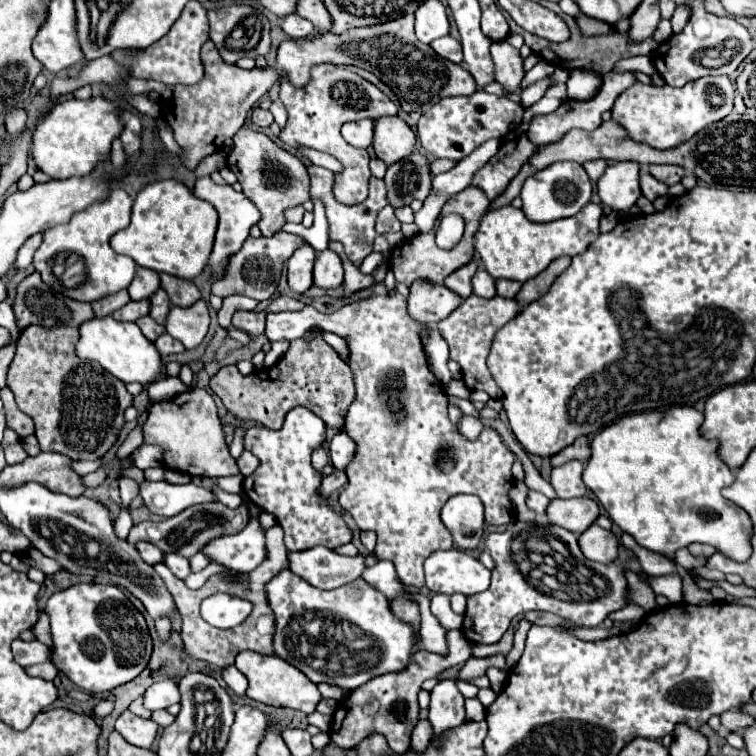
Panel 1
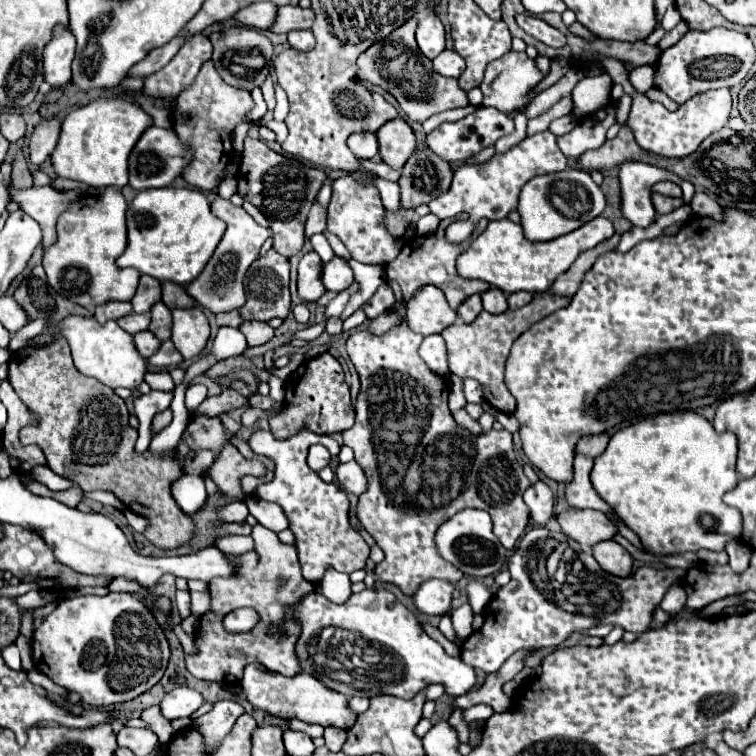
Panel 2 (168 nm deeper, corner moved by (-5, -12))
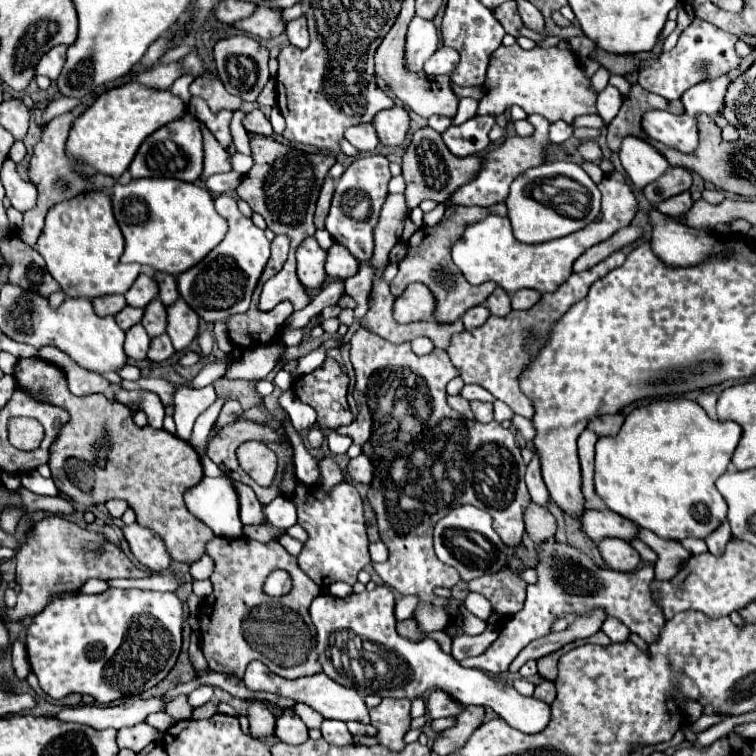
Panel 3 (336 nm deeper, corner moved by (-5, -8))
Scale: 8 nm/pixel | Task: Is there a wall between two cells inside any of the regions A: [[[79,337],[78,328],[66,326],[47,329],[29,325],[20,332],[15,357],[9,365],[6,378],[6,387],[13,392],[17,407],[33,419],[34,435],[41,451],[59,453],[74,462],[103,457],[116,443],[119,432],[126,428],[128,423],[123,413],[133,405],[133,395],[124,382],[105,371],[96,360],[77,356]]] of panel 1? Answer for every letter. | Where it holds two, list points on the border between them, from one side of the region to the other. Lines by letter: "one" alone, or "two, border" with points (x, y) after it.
A: one

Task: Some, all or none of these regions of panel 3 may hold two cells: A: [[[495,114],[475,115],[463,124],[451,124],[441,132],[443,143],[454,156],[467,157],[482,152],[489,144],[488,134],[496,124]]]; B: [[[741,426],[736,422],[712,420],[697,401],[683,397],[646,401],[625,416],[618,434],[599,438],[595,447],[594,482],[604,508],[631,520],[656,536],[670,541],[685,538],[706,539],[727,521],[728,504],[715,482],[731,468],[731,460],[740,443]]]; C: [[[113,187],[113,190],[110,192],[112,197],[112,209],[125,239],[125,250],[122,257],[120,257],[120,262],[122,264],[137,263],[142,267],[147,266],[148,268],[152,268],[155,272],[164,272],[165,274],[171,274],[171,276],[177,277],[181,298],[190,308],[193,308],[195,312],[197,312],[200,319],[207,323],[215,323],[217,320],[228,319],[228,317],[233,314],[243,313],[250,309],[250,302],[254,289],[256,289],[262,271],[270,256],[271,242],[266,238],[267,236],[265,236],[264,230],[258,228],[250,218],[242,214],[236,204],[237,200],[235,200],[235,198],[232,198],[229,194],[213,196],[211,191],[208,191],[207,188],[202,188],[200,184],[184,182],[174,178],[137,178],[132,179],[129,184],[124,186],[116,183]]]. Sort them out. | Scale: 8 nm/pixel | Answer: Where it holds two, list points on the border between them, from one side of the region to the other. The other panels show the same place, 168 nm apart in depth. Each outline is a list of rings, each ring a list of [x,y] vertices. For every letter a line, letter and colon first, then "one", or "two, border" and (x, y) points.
A: one
B: one
C: two, border (214, 196), (215, 209), (224, 218), (226, 231), (219, 242), (201, 260), (176, 276)

